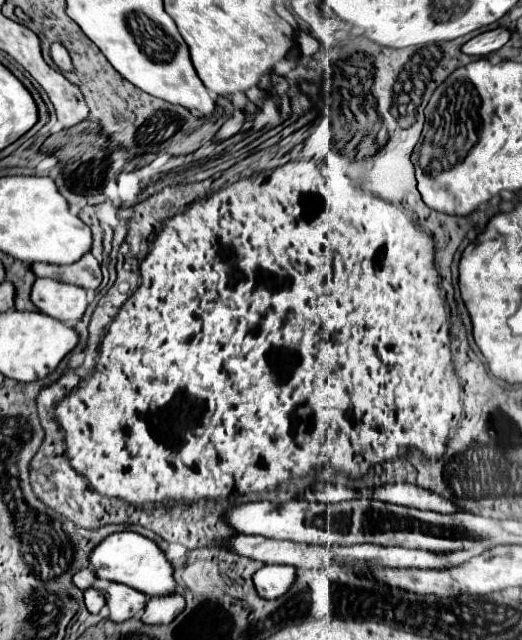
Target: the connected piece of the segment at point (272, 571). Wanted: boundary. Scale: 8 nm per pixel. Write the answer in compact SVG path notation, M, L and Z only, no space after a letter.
M264 565L254 573L254 585L260 597L278 599L284 595L296 579L296 569L290 565Z

